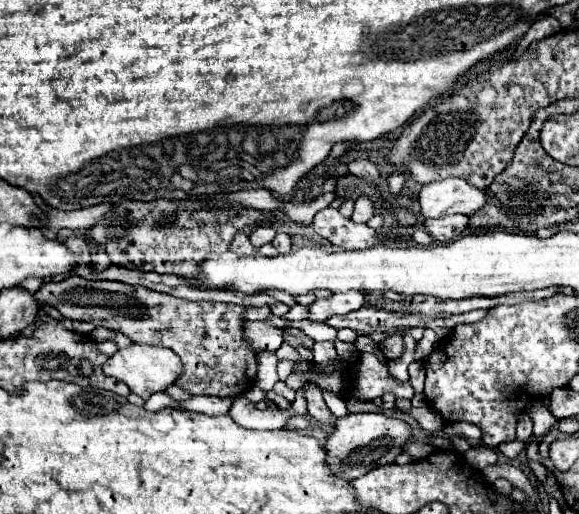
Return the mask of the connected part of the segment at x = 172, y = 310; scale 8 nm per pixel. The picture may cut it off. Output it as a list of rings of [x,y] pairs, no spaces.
[[[70,276],[60,282],[46,282],[34,294],[38,306],[52,306],[64,318],[84,320],[96,326],[122,332],[140,344],[170,348],[180,356],[184,374],[176,386],[194,396],[240,396],[252,388],[256,378],[256,354],[244,340],[244,306],[220,302],[188,302],[160,294],[144,286],[130,286],[108,280],[86,280]]]

